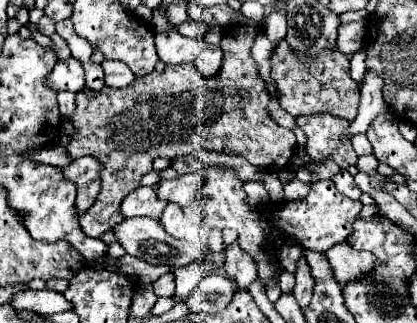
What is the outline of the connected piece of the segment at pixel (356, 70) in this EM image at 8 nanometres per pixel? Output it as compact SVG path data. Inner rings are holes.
M365 48L357 50L357 52L351 56L351 76L357 78L357 82L361 84L363 74L365 74Z

